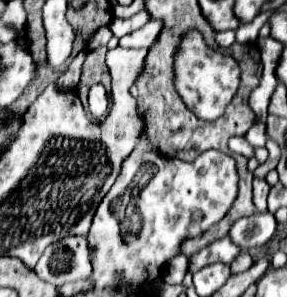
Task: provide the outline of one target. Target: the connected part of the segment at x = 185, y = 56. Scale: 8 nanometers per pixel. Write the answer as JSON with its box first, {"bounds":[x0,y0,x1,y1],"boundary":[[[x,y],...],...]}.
{"bounds":[172,31,240,121],"boundary":[[[186,31],[182,35],[174,55],[172,73],[174,73],[172,81],[178,95],[182,97],[186,107],[190,107],[190,111],[194,111],[194,115],[198,115],[198,119],[202,121],[214,121],[224,115],[226,105],[230,103],[230,99],[238,89],[238,75],[240,75],[238,63],[230,55],[222,55],[218,51],[208,49],[198,31]]]}

